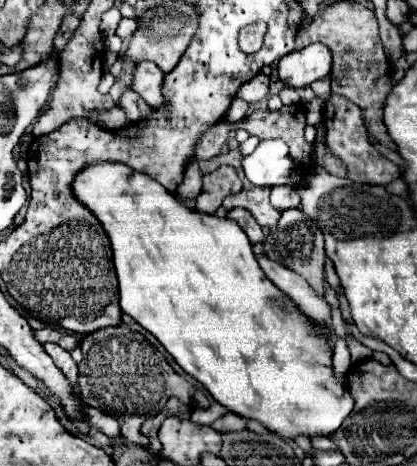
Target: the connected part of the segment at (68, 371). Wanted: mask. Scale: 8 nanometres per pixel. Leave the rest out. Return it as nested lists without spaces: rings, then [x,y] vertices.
[[[45,344],[45,352],[55,360],[55,364],[65,372],[65,376],[69,378],[71,386],[73,386],[73,392],[79,394],[79,388],[77,388],[77,364],[75,360],[71,358],[71,354],[67,350],[63,350],[61,346],[55,346],[55,344]]]

